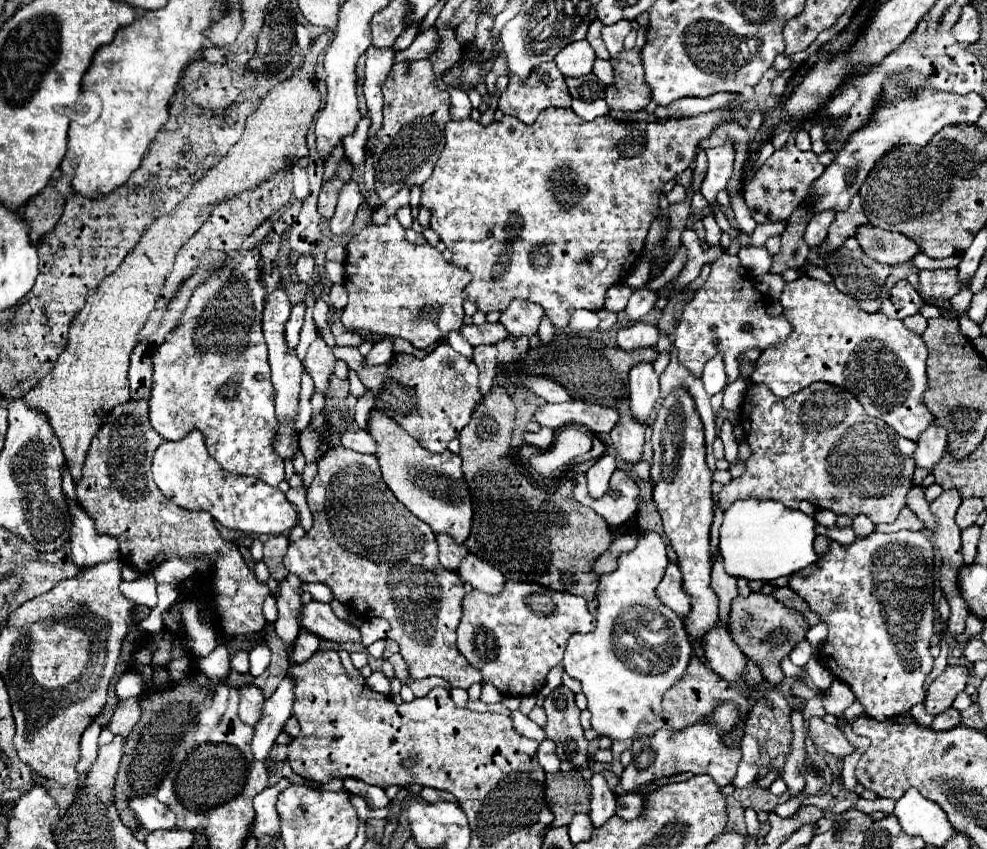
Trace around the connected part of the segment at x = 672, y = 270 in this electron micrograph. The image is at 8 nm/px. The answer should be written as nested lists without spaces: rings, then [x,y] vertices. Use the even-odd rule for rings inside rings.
[[[684,245],[679,246],[673,259],[668,263],[664,272],[656,279],[650,280],[647,284],[652,290],[658,291],[666,284],[674,280],[683,269],[687,258],[687,249]]]

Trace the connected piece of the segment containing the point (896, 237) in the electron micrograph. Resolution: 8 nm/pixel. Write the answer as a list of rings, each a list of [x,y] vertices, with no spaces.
[[[861,226],[857,232],[857,240],[861,248],[881,264],[909,262],[915,254],[921,252],[921,248],[911,238],[873,226]]]

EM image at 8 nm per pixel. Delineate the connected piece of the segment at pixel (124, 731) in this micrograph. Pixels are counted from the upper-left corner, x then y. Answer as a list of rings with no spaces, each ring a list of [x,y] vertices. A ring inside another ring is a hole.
[[[131,698],[131,700],[121,700],[117,710],[113,712],[111,722],[107,724],[111,728],[111,732],[121,734],[123,738],[131,732],[131,728],[139,722],[141,718],[141,710],[139,710],[139,698]]]

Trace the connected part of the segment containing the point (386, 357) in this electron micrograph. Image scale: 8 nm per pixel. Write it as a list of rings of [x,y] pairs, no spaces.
[[[381,340],[377,344],[373,344],[371,352],[365,356],[365,364],[369,366],[379,366],[379,364],[387,364],[393,356],[393,348],[391,348],[391,340]]]

